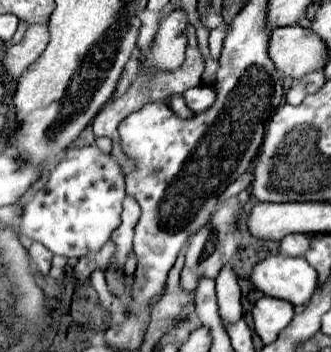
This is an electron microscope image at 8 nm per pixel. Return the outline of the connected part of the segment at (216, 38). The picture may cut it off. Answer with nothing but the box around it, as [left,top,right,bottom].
[210,25,228,59]

